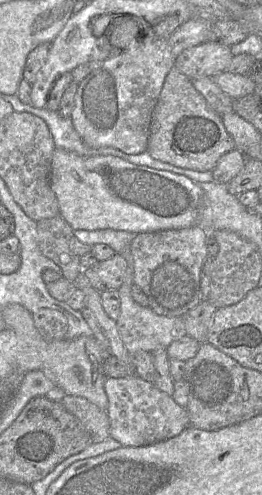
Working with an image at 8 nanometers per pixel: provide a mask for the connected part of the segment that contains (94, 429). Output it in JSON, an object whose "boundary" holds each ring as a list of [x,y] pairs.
{"boundary":[[[76,395],[64,396],[61,403],[82,423],[90,434],[92,443],[100,443],[110,436],[110,419],[107,411]]]}

